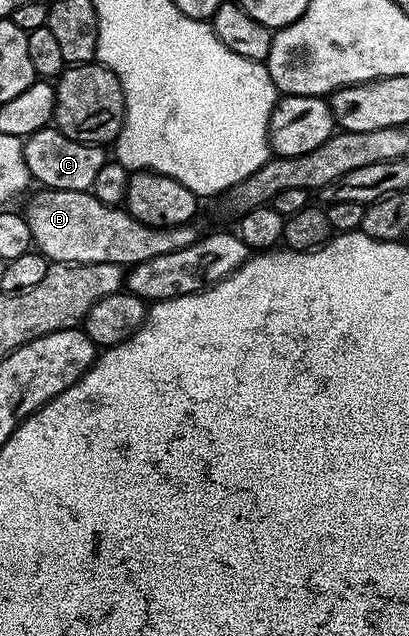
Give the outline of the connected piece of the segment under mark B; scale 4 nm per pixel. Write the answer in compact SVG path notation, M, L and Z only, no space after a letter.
M41 190L23 215L29 221L36 251L54 264L111 262L134 266L171 251L183 250L199 237L192 223L180 224L178 228L153 228L139 222L124 207L100 201L92 191Z

